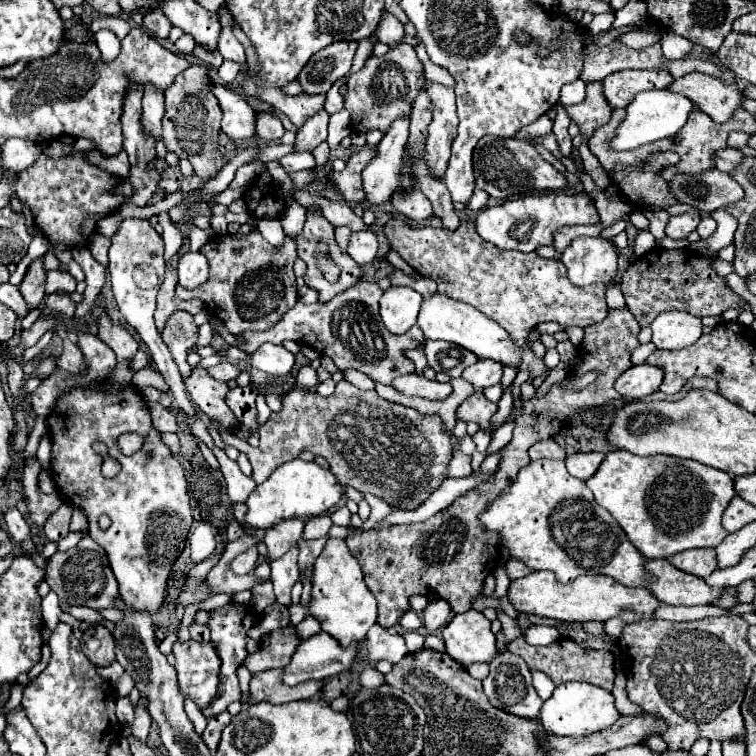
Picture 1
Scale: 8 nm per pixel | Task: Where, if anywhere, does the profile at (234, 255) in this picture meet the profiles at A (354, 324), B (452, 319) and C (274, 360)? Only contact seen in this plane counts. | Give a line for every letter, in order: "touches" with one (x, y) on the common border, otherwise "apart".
A: touches (287, 311)
B: apart
C: apart

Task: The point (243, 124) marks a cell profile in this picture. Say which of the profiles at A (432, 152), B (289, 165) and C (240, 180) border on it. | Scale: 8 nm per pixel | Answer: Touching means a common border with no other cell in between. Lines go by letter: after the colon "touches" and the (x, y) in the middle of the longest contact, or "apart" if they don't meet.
A: apart
B: apart
C: apart

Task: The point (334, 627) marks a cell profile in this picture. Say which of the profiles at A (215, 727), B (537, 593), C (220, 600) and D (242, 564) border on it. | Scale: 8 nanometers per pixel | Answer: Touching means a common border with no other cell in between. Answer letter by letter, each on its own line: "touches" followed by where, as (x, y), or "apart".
A: apart
B: apart
C: apart
D: apart

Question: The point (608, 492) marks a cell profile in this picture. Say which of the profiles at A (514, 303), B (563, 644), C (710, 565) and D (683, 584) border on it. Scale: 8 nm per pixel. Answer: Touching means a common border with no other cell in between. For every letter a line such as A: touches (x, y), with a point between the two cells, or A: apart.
A: apart
B: apart
C: touches (690, 549)
D: touches (657, 558)

